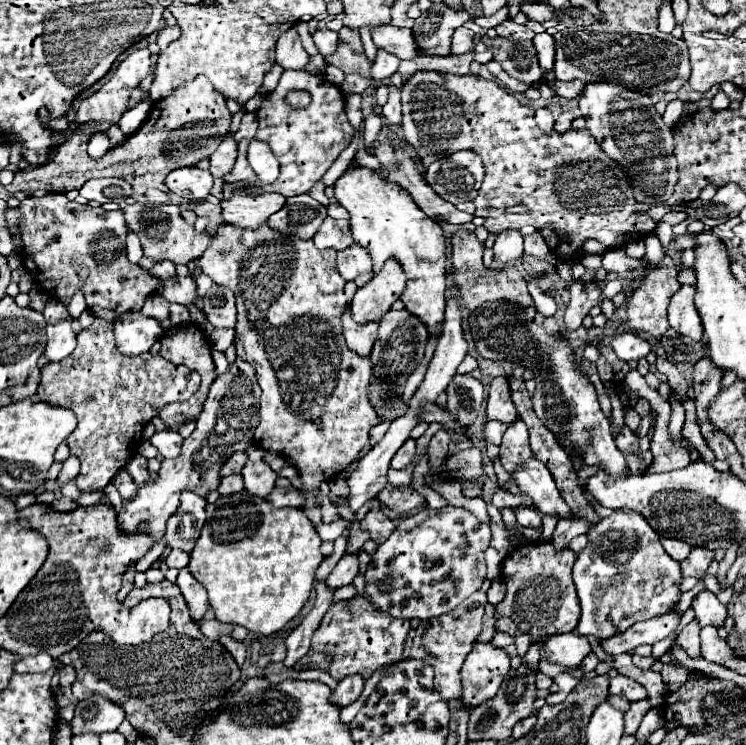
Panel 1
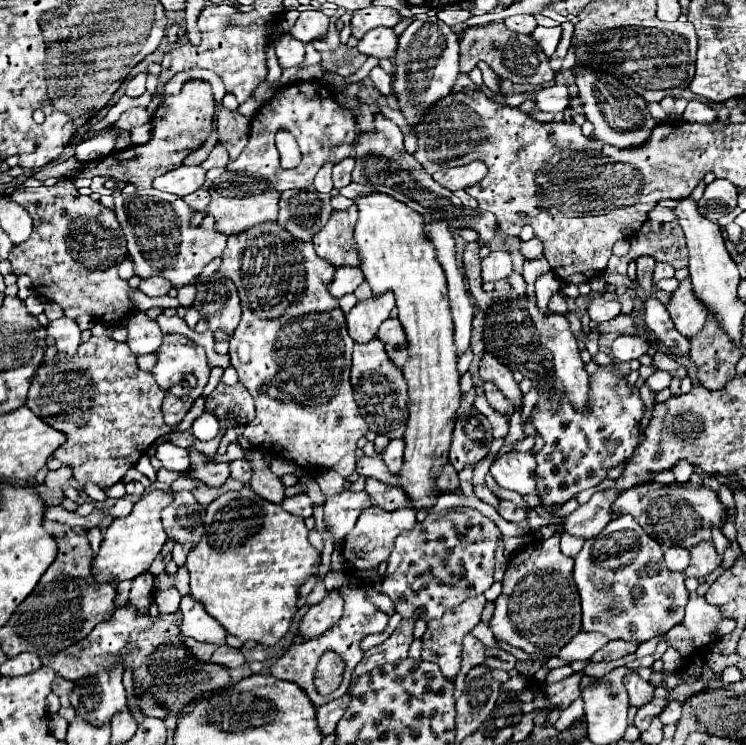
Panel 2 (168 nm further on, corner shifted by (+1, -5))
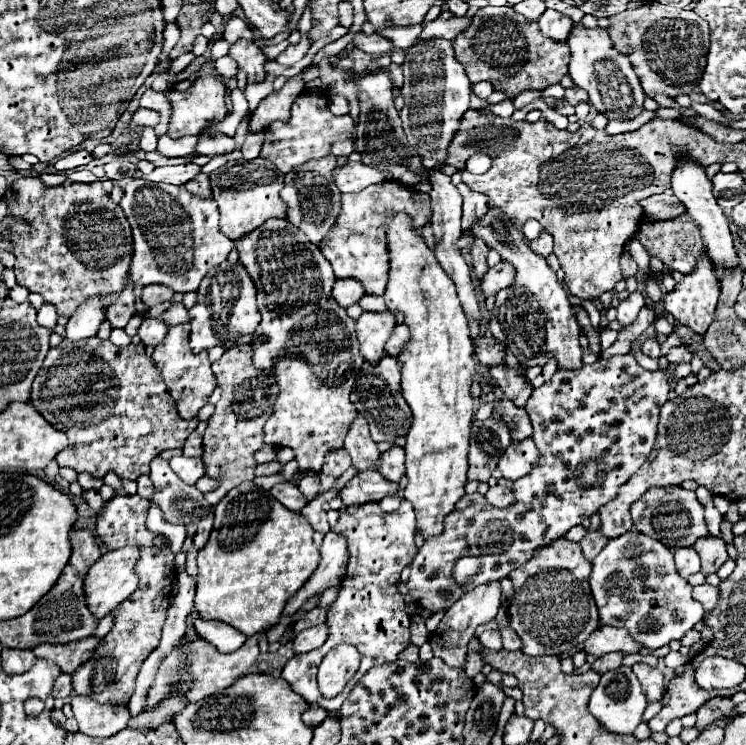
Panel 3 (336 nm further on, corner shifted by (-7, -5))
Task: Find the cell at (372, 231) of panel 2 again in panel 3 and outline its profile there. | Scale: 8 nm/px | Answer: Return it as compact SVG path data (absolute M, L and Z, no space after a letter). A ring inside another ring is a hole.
M393 213L385 221L385 241L389 255L389 283L385 289L387 309L401 311L405 315L405 325L411 329L411 339L401 351L401 391L413 413L413 425L407 433L407 487L405 499L413 505L417 513L417 529L427 539L429 535L439 535L443 527L443 517L455 509L455 503L465 495L467 481L467 453L469 453L469 429L475 409L471 397L471 383L475 377L473 345L469 339L467 317L459 305L457 291L449 275L439 267L433 251L427 247L425 239L413 227L413 219L405 213Z

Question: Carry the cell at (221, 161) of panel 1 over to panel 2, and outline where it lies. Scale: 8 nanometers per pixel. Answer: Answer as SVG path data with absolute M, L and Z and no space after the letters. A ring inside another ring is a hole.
M216 145L201 167L208 171L213 167L226 166L229 163L229 154L223 145Z

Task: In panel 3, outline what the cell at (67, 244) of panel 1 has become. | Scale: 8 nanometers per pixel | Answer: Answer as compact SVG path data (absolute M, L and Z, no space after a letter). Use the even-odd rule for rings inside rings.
M21 177L21 179L17 179L17 181L11 183L11 187L7 189L5 195L7 195L7 203L9 203L9 213L17 215L17 217L25 217L33 225L33 233L27 235L27 237L13 237L13 235L9 235L9 239L15 243L13 245L13 253L17 257L17 261L15 261L15 275L17 275L17 283L19 285L27 287L29 291L41 293L43 299L45 299L45 303L53 303L57 307L57 313L59 315L67 315L67 317L71 317L75 313L75 309L81 303L85 303L87 299L91 299L91 297L101 297L105 305L111 305L111 303L117 301L119 293L123 291L123 287L129 281L129 265L131 265L133 239L131 239L131 227L129 227L129 221L127 221L123 209L111 201L111 197L105 193L105 189L103 189L103 185L99 181L89 183L89 185L85 185L85 183L63 183L59 187L45 187L43 183L39 183L37 177Z

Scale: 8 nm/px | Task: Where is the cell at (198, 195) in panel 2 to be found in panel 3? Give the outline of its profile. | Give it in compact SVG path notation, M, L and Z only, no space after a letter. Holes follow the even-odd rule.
M201 173L201 175L197 175L197 179L189 181L189 183L185 185L185 189L187 189L189 193L197 195L197 197L211 197L211 195L213 195L213 193L211 193L211 187L209 187L209 177L207 177L205 173Z

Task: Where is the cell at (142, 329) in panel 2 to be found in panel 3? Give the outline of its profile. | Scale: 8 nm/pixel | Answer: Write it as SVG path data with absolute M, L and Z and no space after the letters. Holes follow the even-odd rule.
M155 317L143 319L143 323L139 327L139 337L141 337L143 345L157 347L165 339L165 335L167 335L167 325L161 319L155 319Z

